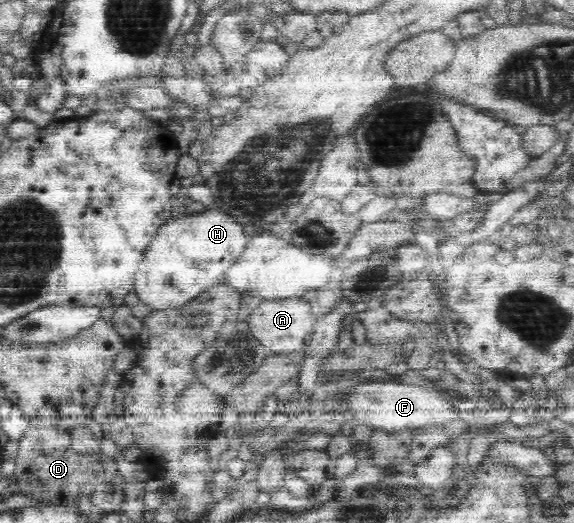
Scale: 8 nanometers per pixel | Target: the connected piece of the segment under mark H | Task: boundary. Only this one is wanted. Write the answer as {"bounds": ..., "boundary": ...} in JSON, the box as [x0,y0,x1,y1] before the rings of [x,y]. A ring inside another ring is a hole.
{"bounds":[133,209,250,310],"boundary":[[[206,209],[202,213],[168,219],[144,252],[137,272],[133,275],[133,289],[139,299],[153,310],[177,308],[198,297],[208,287],[224,282],[226,271],[234,267],[246,249],[250,235],[236,217],[222,209]]]}

